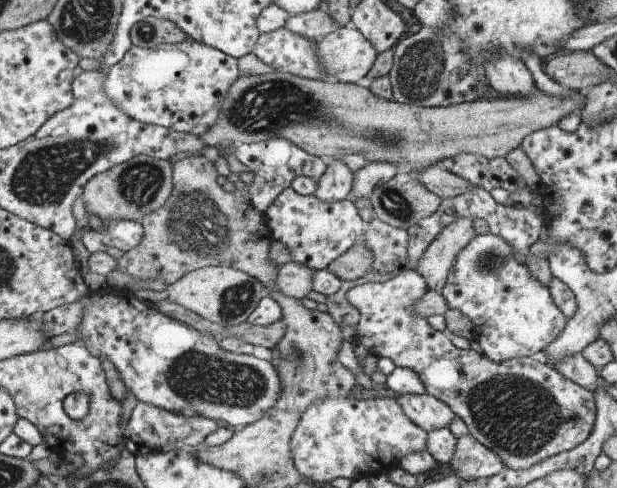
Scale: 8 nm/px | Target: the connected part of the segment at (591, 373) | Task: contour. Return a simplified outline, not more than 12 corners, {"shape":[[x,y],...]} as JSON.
{"shape":[[582,353],[567,356],[558,369],[594,394],[599,371]]}

